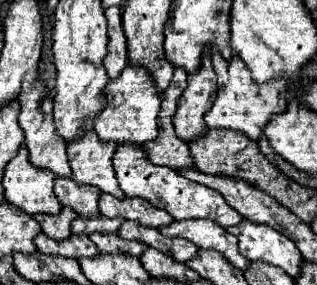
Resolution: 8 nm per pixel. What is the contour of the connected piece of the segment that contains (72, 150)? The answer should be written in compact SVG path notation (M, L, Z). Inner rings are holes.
M91 130L81 140L75 140L67 146L69 166L73 170L73 180L77 184L95 186L105 194L111 194L115 198L125 198L121 192L115 170L113 170L113 154L115 144L101 144L97 140L97 134Z

